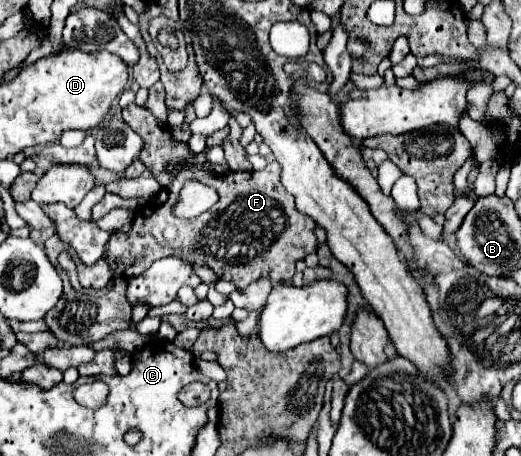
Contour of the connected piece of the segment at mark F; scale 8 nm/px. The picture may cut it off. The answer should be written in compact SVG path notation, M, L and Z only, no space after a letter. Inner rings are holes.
M268 164L260 172L252 172L252 178L242 178L238 172L226 172L214 176L202 168L182 170L168 188L162 188L154 200L144 204L134 218L134 226L128 234L114 232L104 248L104 260L110 264L114 278L132 278L150 268L152 262L166 256L180 256L190 266L208 266L220 280L228 280L238 288L246 288L250 282L268 276L274 282L290 282L296 272L296 262L316 252L318 240L314 234L314 220L300 214L292 196L280 182L280 166ZM186 178L194 178L210 184L218 190L220 200L204 214L184 220L172 214L172 206L178 200L178 192Z

